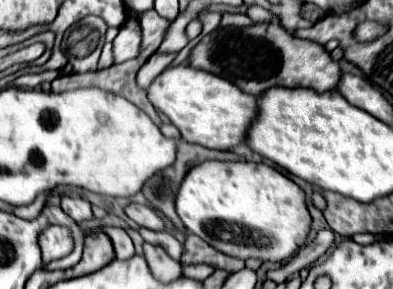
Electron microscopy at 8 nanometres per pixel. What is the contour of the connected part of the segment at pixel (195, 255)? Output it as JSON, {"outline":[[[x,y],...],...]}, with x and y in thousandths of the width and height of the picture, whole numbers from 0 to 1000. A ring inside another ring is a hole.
{"outline":[[[481,810],[471,844],[466,844],[471,872],[461,879],[461,913],[481,920],[481,913],[532,913],[542,927],[562,927],[573,941],[603,941],[623,920],[618,900],[573,886],[562,872],[552,872],[547,858],[537,858],[522,830],[511,830],[496,810]]]}

